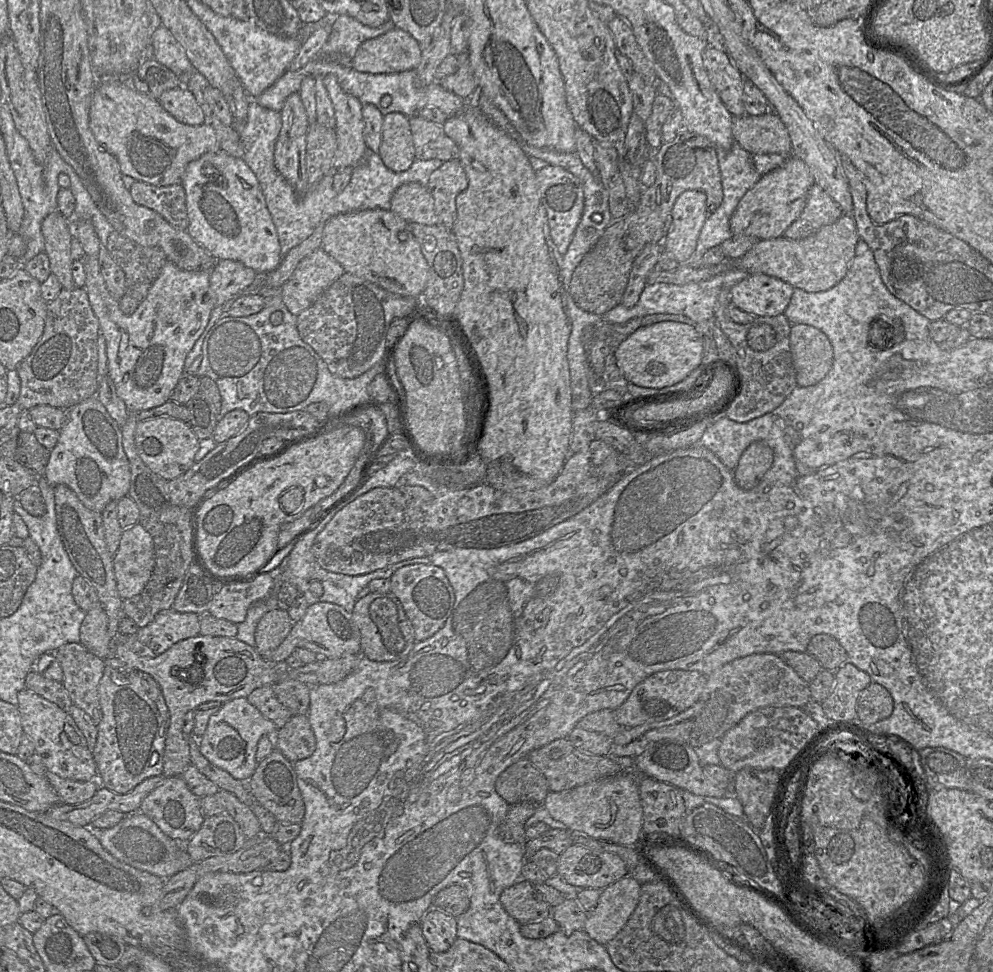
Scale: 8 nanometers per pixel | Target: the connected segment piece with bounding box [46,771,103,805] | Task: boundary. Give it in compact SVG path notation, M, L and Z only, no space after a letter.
M47 771L46 778L59 796L60 803L75 805L91 799L100 785L97 781L74 781L61 778L60 776Z

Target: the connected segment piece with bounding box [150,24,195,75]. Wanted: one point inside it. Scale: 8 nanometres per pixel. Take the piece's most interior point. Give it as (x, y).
(166, 49)

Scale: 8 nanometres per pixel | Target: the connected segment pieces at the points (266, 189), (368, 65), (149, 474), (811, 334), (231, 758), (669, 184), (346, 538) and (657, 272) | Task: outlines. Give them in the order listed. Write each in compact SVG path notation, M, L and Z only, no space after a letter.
M255 100L249 103L244 124L234 126L240 134L244 149L242 159L256 175L276 227L281 260L292 248L308 238L320 223L325 223L335 215L371 209L390 210L391 197L399 186L408 182L418 182L426 186L431 173L443 163L439 159L414 159L407 170L394 172L385 166L378 153L371 152L367 147L367 154L353 168L351 179L343 191L338 193L333 189L333 173L330 173L316 185L309 187L304 195L298 195L274 164L275 143L281 126L280 112L262 107Z
M394 27L364 41L351 60L351 66L363 73L397 73L415 69L421 55L419 42L408 32Z
M130 412L126 423L121 427L123 449L130 464L130 487L128 496L139 508L139 523L151 535L154 542L155 567L143 591L128 599L123 599L123 613L131 618L139 628L153 621L155 616L172 608L182 586L185 574L195 559L194 511L188 507L171 503L168 481L154 473L141 459L135 445L135 431L138 412Z
M793 324L790 349L799 387L813 386L826 377L833 365L833 348L819 329L806 324Z
M237 698L224 703L219 711L209 718L205 733L199 741L201 754L214 766L228 772L236 780L249 780L258 763L255 759L257 745L262 736L268 736L276 746L276 731L278 728L269 719L253 706L247 698Z
M689 130L678 134L656 150L655 165L656 180L641 193L637 206L607 227L573 271L569 294L584 311L602 315L621 304L634 260L647 244L662 243L671 226L673 205L681 193L686 190L704 192L708 215L723 201L717 150L708 138Z
M593 439L587 448L572 453L559 475L548 486L528 491L498 490L482 482L474 486L449 489L439 497L423 501L403 493L397 487L376 487L342 507L316 536L312 554L325 570L345 575L367 574L418 557L430 557L437 551L457 548L496 548L532 538L576 515L607 492L625 474L621 473L620 454L605 441Z
M843 214L836 222L826 225L816 233L799 240L787 239L783 236L758 240L752 248L738 260L724 261L714 266L694 268L687 263L681 263L676 269L665 271L657 266L648 273L647 285L655 283L669 283L685 285L691 282L700 282L738 267L748 274L765 274L789 283L794 288L806 292L823 292L837 285L846 275L853 259L856 244L859 240L855 221L851 214Z

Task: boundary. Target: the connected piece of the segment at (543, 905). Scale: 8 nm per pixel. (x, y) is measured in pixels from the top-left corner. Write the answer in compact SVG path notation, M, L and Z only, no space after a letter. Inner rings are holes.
M523 878L502 891L500 902L520 925L551 917L552 906L543 900L531 882Z

